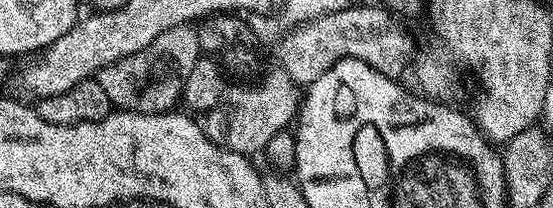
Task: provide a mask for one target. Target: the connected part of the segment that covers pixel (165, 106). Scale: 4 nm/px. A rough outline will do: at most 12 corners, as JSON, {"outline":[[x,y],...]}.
{"outline":[[180,25],[95,79],[130,113],[178,108],[202,56]]}

